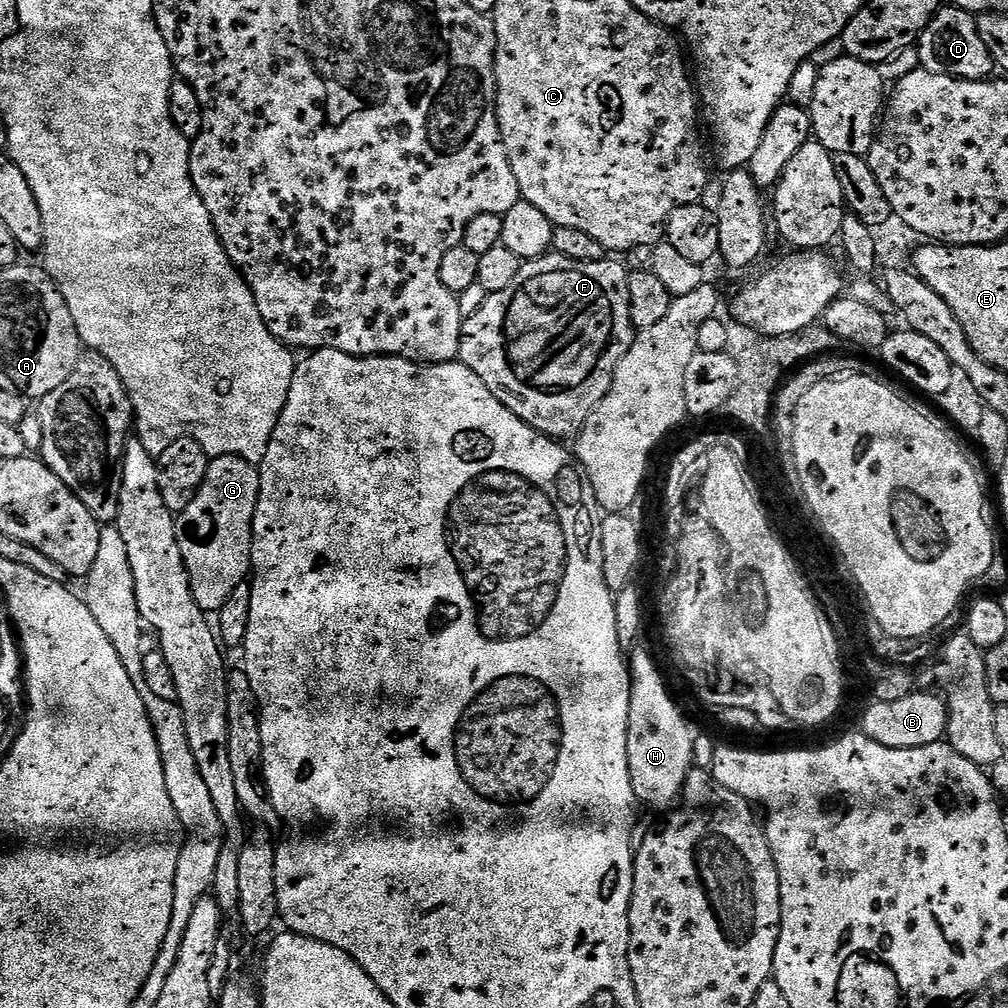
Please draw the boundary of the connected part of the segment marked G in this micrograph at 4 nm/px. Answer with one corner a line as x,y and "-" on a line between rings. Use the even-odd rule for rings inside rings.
218,456
209,463
206,470
206,478
202,482
202,486
198,490
198,494
194,498
194,502
190,502
190,506
186,506
184,512
176,516
176,533
178,534
178,550
182,550
182,558
186,562
186,570
190,578
190,586
194,594
194,602
198,602
198,606
206,614
219,613
222,606
226,606
226,598
230,598
230,594
234,594
234,590
238,590
240,584
245,583
249,579
250,569
252,566
252,519
254,518
254,510
258,506
258,494
260,493
260,470
259,467
250,462
246,462
237,456

